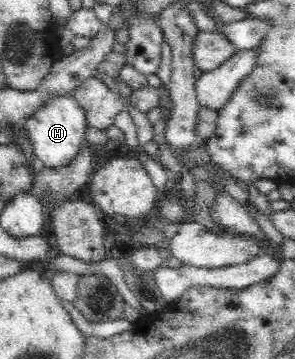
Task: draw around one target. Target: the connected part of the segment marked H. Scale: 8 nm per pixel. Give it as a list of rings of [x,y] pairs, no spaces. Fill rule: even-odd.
[[[73,95],[50,97],[40,109],[37,109],[25,123],[29,132],[29,140],[33,145],[33,154],[39,166],[56,169],[68,167],[80,151],[85,141],[84,131],[88,127],[85,121],[85,112],[81,105],[74,100]]]

